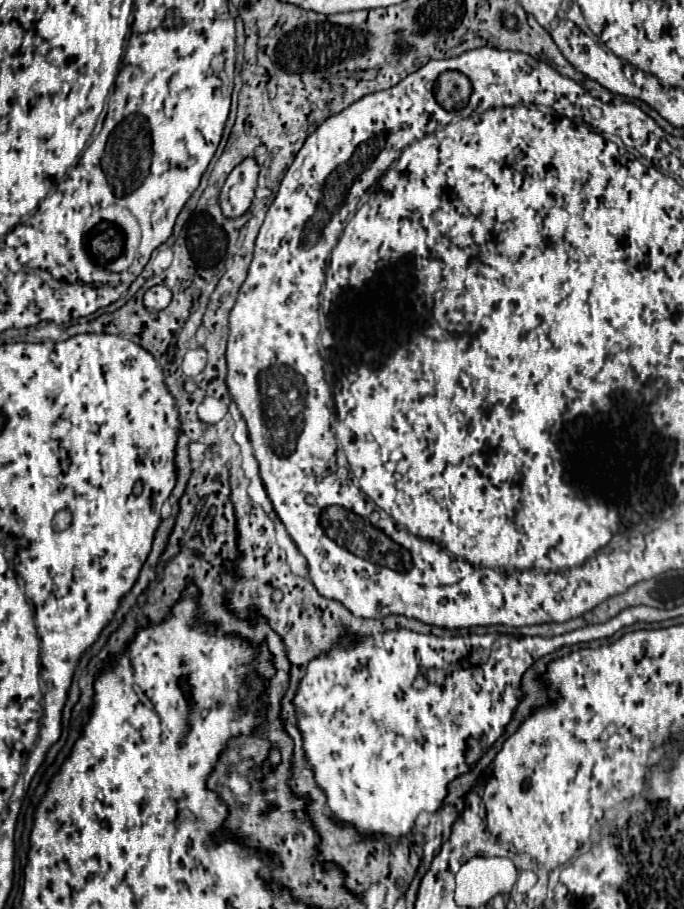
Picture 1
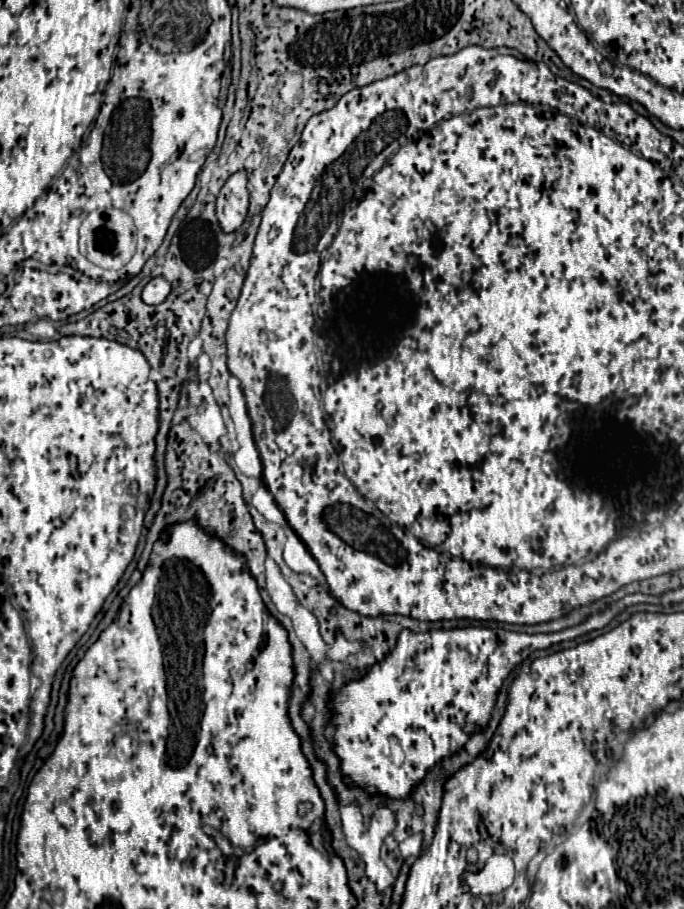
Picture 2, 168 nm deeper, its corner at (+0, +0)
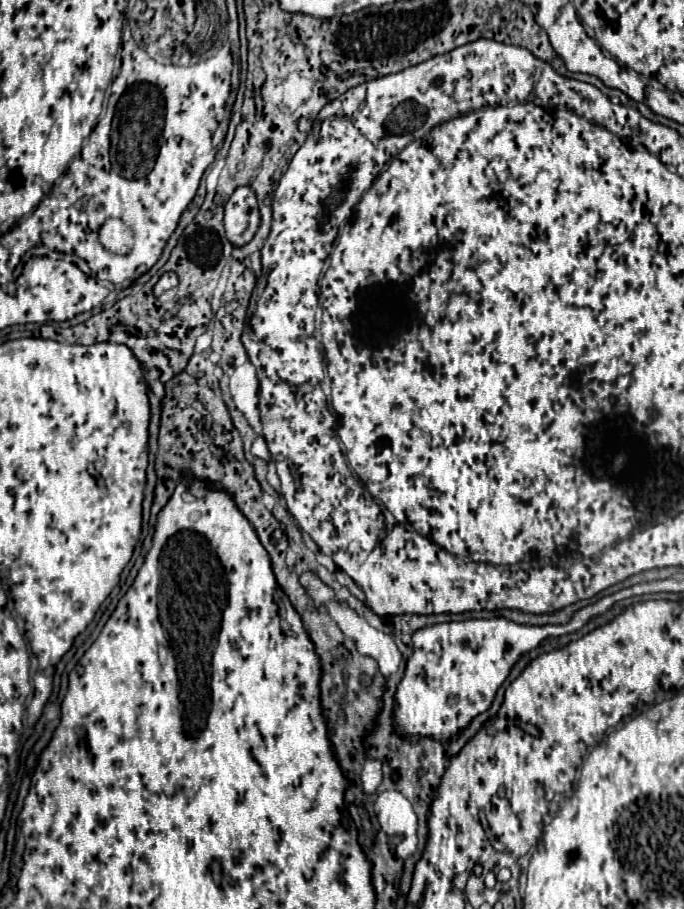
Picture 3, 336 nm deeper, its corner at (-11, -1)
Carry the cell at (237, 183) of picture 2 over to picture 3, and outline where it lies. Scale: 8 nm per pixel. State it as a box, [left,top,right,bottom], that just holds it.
[225,186,259,246]

